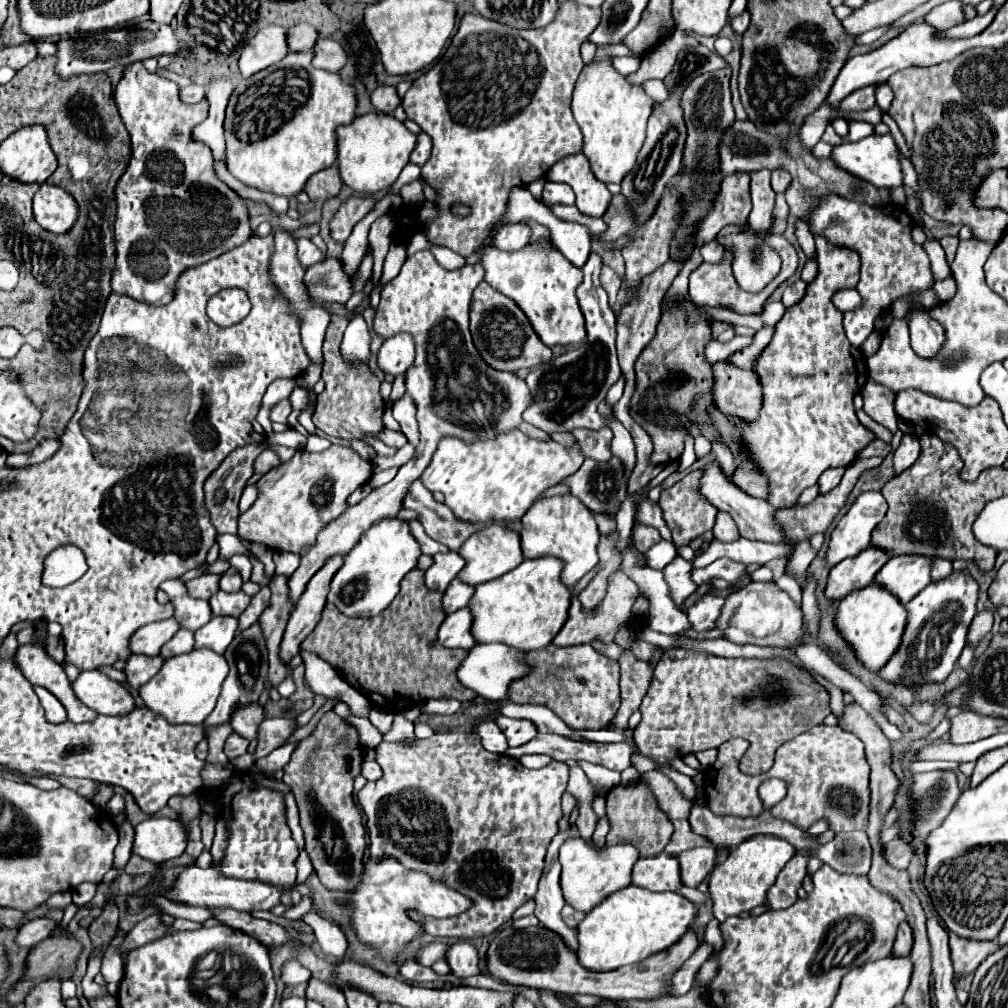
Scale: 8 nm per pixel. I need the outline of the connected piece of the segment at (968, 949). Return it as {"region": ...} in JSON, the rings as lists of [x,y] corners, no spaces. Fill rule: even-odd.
{"region":[[[949,932],[949,948],[951,948],[951,960],[957,978],[967,978],[975,974],[979,964],[999,950],[997,940],[971,940],[971,938],[961,938],[953,932]]]}

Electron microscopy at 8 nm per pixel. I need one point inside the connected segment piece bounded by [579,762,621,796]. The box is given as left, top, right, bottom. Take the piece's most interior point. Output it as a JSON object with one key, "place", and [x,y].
{"place":[603,779]}

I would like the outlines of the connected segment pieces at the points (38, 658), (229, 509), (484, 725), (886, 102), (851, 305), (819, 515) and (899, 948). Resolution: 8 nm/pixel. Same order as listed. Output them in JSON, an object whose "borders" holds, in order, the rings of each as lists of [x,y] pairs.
{"borders":[[[[35,630],[33,642],[17,648],[17,664],[21,666],[25,678],[31,684],[47,688],[51,694],[57,696],[57,700],[65,706],[67,718],[71,722],[91,722],[97,718],[97,712],[91,708],[85,708],[69,688],[69,678],[63,672],[61,664],[57,664],[45,650],[45,638],[47,632]]],[[[253,444],[253,446],[245,446],[245,448],[237,448],[233,450],[221,464],[219,468],[205,480],[205,504],[207,510],[211,514],[211,524],[217,528],[217,534],[237,534],[237,518],[239,518],[239,498],[241,492],[245,488],[245,482],[251,478],[253,474],[253,460],[261,454],[263,446]]],[[[481,720],[475,728],[475,732],[479,734],[481,738],[481,746],[489,752],[495,752],[495,754],[503,754],[507,750],[507,740],[505,740],[505,734],[497,728],[497,724],[493,720]]],[[[881,84],[881,86],[877,86],[877,94],[875,96],[877,96],[877,104],[887,112],[889,106],[891,106],[891,100],[893,100],[891,88],[887,84]]],[[[839,290],[835,296],[833,296],[833,302],[835,306],[841,310],[841,312],[849,312],[849,310],[857,310],[863,306],[863,298],[857,290]]],[[[881,458],[855,460],[851,466],[847,466],[847,472],[845,472],[845,476],[843,476],[841,484],[839,484],[837,488],[833,488],[831,492],[827,492],[827,494],[819,494],[811,504],[805,504],[805,506],[795,504],[795,506],[791,506],[791,508],[777,510],[777,512],[775,512],[775,522],[783,528],[785,538],[787,538],[787,540],[793,540],[793,542],[797,544],[797,542],[803,542],[803,540],[811,538],[813,534],[825,532],[825,530],[829,528],[829,524],[833,522],[833,518],[837,516],[837,512],[841,510],[841,506],[845,506],[847,496],[849,496],[849,492],[853,490],[853,486],[855,486],[855,482],[857,482],[859,474],[861,474],[861,472],[865,472],[865,470],[869,470],[869,468],[875,468],[879,462],[881,462]]],[[[903,922],[899,926],[899,932],[897,932],[897,940],[895,940],[895,946],[893,946],[893,956],[909,956],[911,946],[913,946],[913,934],[911,934],[909,924]]]]}

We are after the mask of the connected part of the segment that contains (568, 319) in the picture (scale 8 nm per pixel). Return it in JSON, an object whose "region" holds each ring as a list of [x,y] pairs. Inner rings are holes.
{"region":[[[549,238],[529,242],[517,252],[501,252],[483,244],[477,248],[477,254],[481,256],[481,264],[485,268],[485,280],[521,306],[547,346],[571,346],[585,340],[585,318],[575,296],[577,284],[581,282],[581,268],[573,266]]]}

